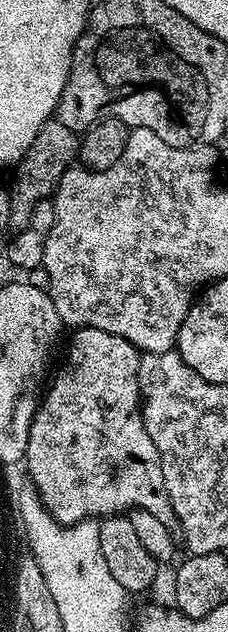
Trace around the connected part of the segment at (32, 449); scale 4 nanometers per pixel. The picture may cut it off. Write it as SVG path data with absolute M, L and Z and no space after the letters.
M78 328L71 334L73 335L72 341L68 344L68 353L64 356L64 365L61 366L60 373L53 378L52 389L49 392L47 389L43 393L30 426L30 438L26 446L23 463L28 464L28 476L32 479L29 480L31 487L35 488L48 513L58 523L65 526L77 524L89 518L115 516L127 513L133 508L141 508L150 514L154 514L154 518L158 518L158 522L162 522L162 526L175 529L178 521L172 509L170 498L166 494L158 446L154 446L154 438L150 438L150 434L144 425L144 413L140 398L140 358L142 355L140 349L135 348L130 342L126 342L126 338L118 338L118 334L106 334L106 330L98 330L97 328Z

